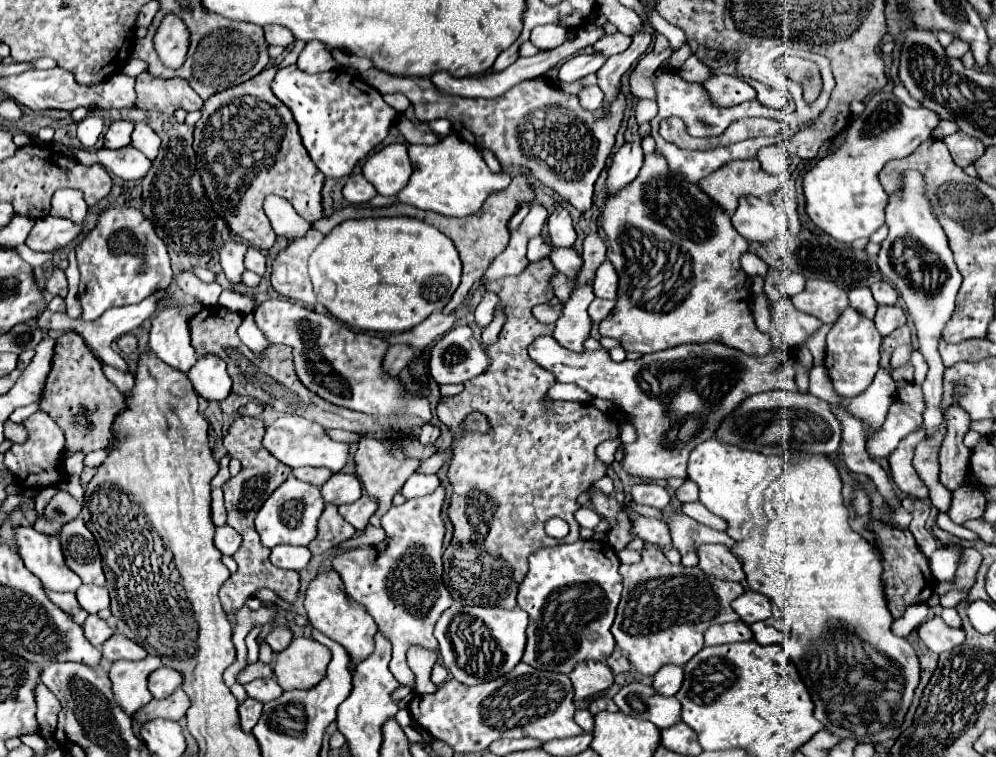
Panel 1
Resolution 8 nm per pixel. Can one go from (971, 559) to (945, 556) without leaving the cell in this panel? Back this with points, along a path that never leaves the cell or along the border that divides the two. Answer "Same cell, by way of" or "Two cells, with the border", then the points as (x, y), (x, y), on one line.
Two cells, with the border (937, 584), (954, 582), (954, 575), (956, 574), (959, 565), (959, 558), (961, 558), (962, 549)

